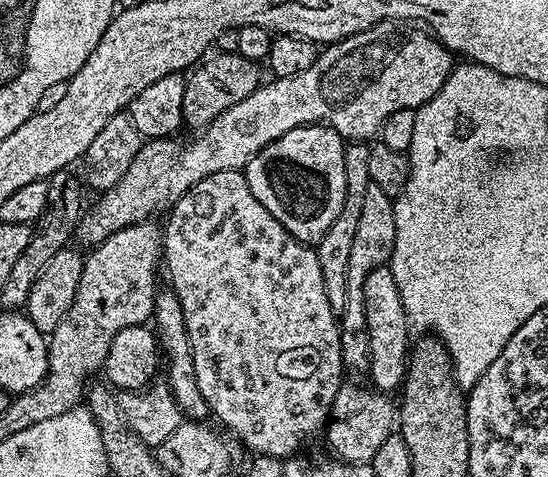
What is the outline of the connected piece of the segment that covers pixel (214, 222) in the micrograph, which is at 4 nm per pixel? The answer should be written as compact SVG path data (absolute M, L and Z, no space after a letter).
M244 171L211 174L191 186L177 199L168 213L169 221L163 224L163 264L169 267L171 290L183 306L183 322L187 326L187 338L191 342L191 358L195 362L195 382L199 382L199 394L207 402L210 413L222 429L230 428L247 447L250 453L259 456L289 458L301 448L301 440L322 431L329 422L329 407L335 402L335 394L343 383L341 362L341 329L338 313L333 311L323 282L323 270L319 270L319 258L312 247L298 242L279 221L251 194Z

